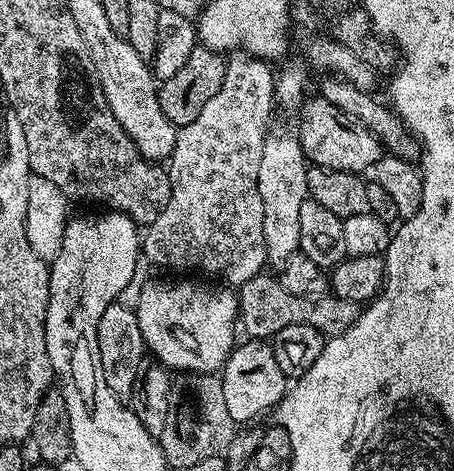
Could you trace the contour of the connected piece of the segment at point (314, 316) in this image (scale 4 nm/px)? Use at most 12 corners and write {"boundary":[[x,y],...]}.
{"boundary":[[275,276],[239,286],[238,325],[252,339],[306,323],[341,337],[361,302],[290,295]]}

